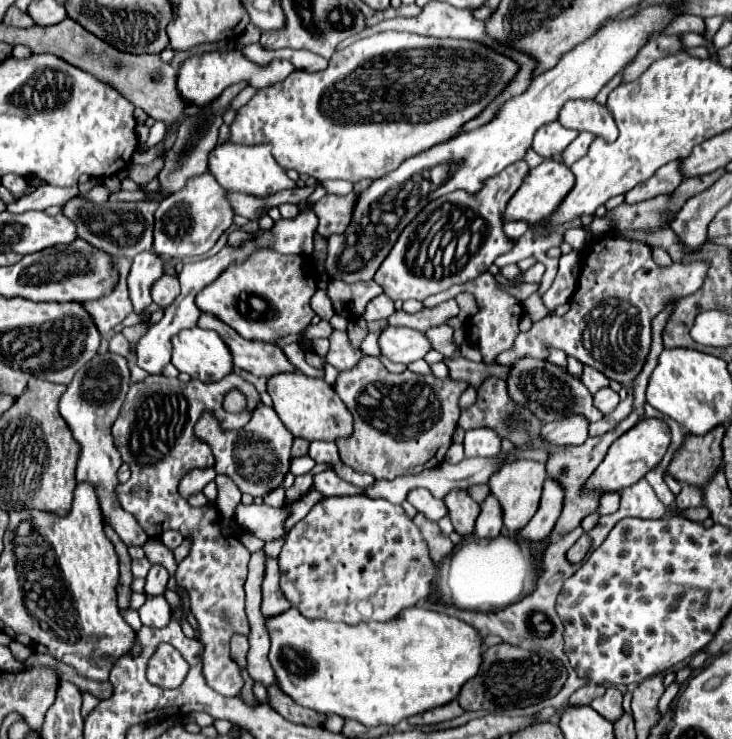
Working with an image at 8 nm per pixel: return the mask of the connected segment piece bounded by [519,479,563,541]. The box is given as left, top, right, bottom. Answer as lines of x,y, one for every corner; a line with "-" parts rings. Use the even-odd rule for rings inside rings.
547,479
543,485
543,497
539,509
533,515
533,519
525,525
525,529
519,531
519,535
527,541
543,541
551,533
561,513
561,503
563,503
561,485
555,483
553,479

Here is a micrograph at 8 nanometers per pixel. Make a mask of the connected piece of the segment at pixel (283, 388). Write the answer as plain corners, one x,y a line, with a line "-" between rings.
301,371
277,373
267,379
267,393
273,399
273,409
283,421
283,425
303,439
323,439
335,441
337,437
349,437
353,431
353,417
347,411
345,403
335,395
333,387
323,379
307,377

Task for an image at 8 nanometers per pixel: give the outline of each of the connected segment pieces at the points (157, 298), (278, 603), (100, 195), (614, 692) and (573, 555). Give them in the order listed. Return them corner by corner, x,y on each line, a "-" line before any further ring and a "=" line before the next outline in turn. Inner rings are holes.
163,275
151,289
151,297
161,309
169,307
177,299
177,295
179,295
179,279
175,275
=
269,555
265,557
265,577
263,577
261,591
263,591
261,613
265,617
279,615
281,611
287,611
291,607
279,587
279,563
275,557
269,557
=
97,185
97,187
93,187
89,193
85,193
85,197
89,197
91,201
95,201
95,203
105,203
105,201
109,201
109,189
105,187
105,185
=
609,687
603,697
591,701
591,707
593,707
599,715
603,715
603,717
609,719
611,723
615,723
615,721
623,715
621,701
623,701
623,693
621,693
617,687
=
581,535
577,539
577,543
567,551
567,561
569,563
581,563
589,551
589,545
591,545
591,539
587,535

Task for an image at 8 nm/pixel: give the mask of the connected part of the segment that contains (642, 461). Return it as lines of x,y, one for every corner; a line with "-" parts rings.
645,417
639,419
635,427
631,427
627,433
623,433
607,451
603,463
595,469
591,479
587,481
587,489
597,489
597,491
621,491
623,487
629,487
637,483
647,471
655,469
663,455
667,453
667,447
671,443
671,431
669,425
663,419
657,417

